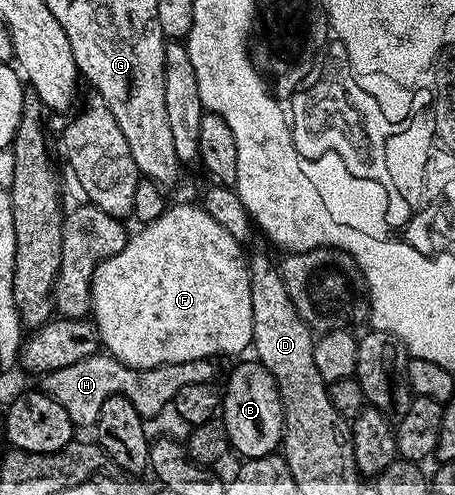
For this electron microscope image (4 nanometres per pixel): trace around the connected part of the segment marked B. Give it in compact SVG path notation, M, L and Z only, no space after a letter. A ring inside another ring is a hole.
M253 363L235 366L220 400L220 419L226 424L229 447L251 460L277 453L284 440L284 413L278 384L263 364Z

